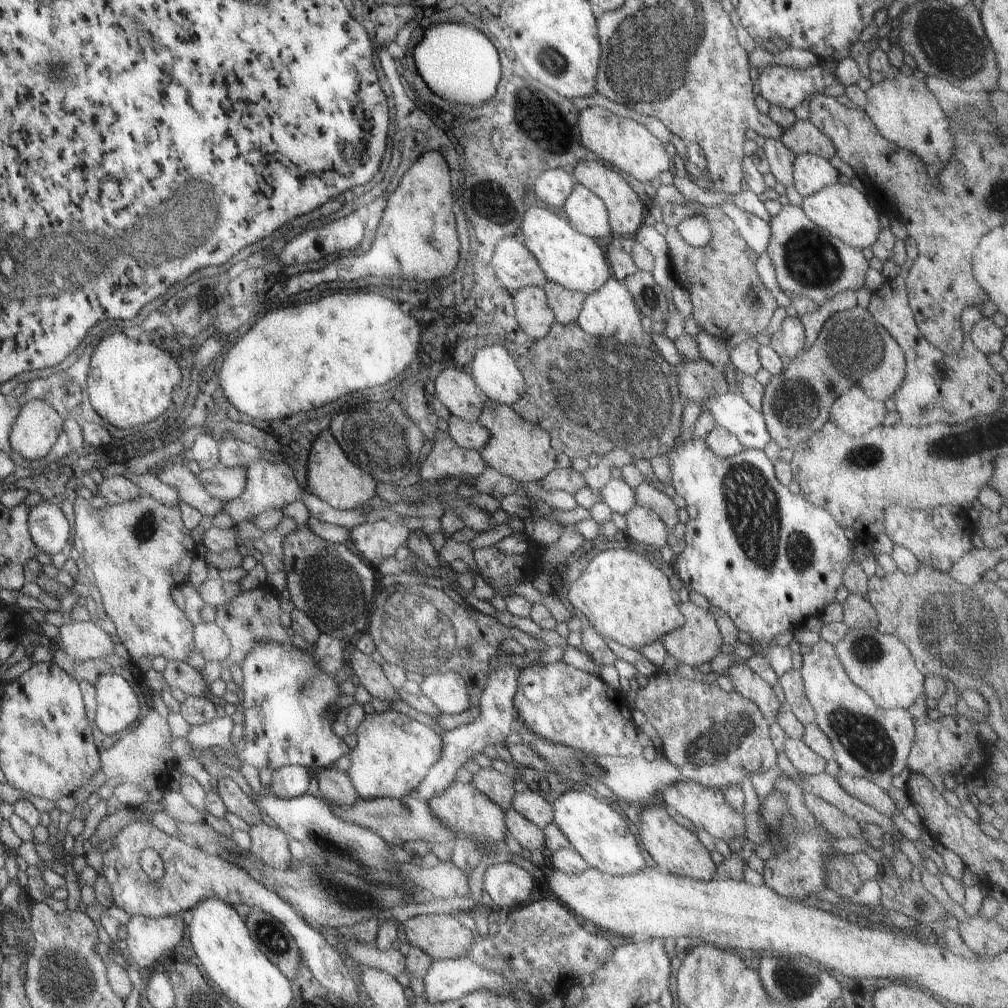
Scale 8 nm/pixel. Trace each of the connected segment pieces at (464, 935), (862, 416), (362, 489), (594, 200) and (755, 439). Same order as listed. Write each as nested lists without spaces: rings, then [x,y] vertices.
[[[455,913],[417,915],[401,924],[409,946],[419,948],[433,961],[462,956],[474,937],[468,921]]]
[[[850,388],[847,389],[844,393],[841,393],[831,404],[830,407],[828,408],[828,413],[830,414],[828,416],[828,420],[827,421],[831,421],[835,427],[837,427],[839,430],[845,431],[847,434],[849,435],[853,435],[853,436],[861,436],[862,434],[865,434],[868,430],[871,430],[873,427],[876,427],[877,425],[881,425],[882,424],[882,420],[883,417],[885,416],[885,409],[883,407],[883,402],[882,401],[878,401],[878,400],[873,400],[870,399],[862,390],[862,388]]]
[[[321,431],[318,437],[313,441],[312,446],[309,449],[307,457],[307,479],[306,486],[307,491],[311,492],[313,496],[316,496],[319,500],[326,502],[329,506],[336,509],[354,509],[361,507],[361,504],[371,500],[375,493],[375,481],[366,472],[363,472],[356,464],[353,464],[345,455],[341,452],[339,446],[335,442],[335,439],[329,434],[329,431]]]
[[[574,183],[561,210],[577,232],[591,238],[612,235],[603,201],[579,183]]]
[[[715,393],[705,400],[705,408],[713,416],[714,426],[726,428],[743,449],[762,450],[769,442],[762,414],[753,410],[739,393]]]

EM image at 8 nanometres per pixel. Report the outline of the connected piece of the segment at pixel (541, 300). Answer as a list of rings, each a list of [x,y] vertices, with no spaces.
[[[523,287],[511,292],[511,295],[514,317],[519,328],[533,341],[543,338],[555,323],[543,287]]]

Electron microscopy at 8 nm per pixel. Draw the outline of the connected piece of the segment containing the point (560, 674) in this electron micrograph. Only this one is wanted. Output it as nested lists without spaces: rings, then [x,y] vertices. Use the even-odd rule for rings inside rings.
[[[562,660],[522,668],[512,696],[514,714],[540,739],[594,755],[641,755],[636,727],[623,693],[611,689],[599,676],[573,668]]]

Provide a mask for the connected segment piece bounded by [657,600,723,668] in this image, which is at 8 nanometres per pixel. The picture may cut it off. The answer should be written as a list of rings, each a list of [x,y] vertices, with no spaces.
[[[689,600],[686,602],[677,601],[676,605],[684,616],[684,623],[675,630],[660,636],[657,641],[662,644],[663,648],[666,648],[670,662],[689,664],[693,668],[703,662],[711,662],[719,654],[719,648],[723,644],[712,614]]]

